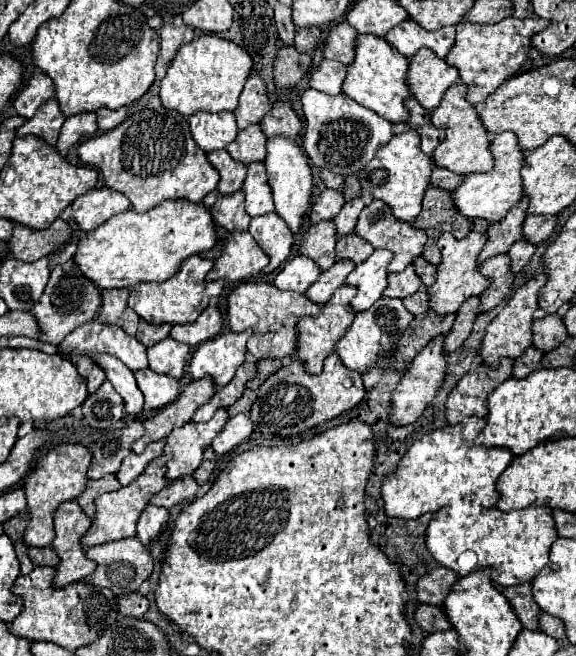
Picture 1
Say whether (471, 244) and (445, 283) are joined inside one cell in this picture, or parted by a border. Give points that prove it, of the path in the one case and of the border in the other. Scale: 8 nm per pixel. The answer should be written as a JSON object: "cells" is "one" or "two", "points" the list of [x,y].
{"cells":"one","points":[[468,262],[445,281]]}

